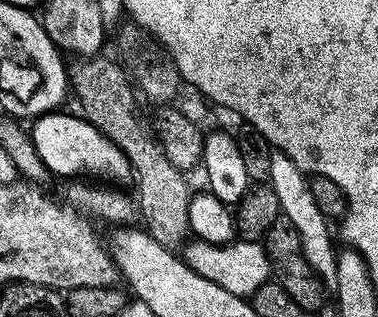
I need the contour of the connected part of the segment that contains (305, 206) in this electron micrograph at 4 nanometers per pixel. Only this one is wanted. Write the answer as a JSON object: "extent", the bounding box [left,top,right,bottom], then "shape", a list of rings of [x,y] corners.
{"extent":[268,151,337,291],"shape":[[[278,151],[272,152],[270,157],[270,179],[268,184],[271,186],[277,201],[279,210],[284,220],[293,226],[297,235],[300,236],[301,251],[305,255],[305,259],[309,263],[309,267],[313,267],[313,271],[323,282],[328,290],[334,291],[337,287],[337,248],[331,242],[331,229],[329,221],[315,203],[313,195],[311,195],[308,178],[297,165],[284,153]]]}

